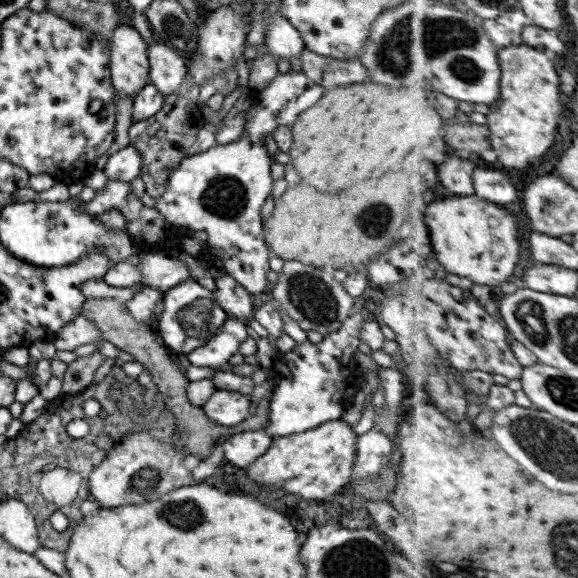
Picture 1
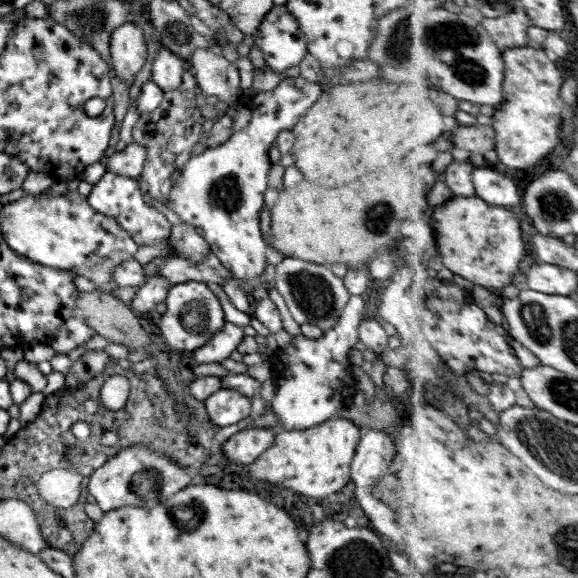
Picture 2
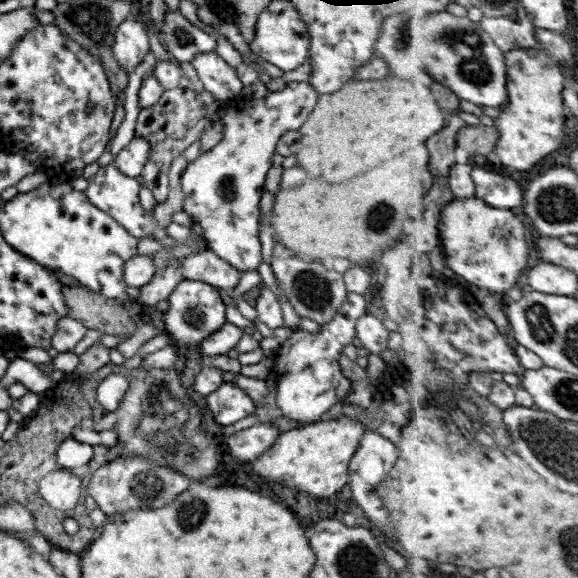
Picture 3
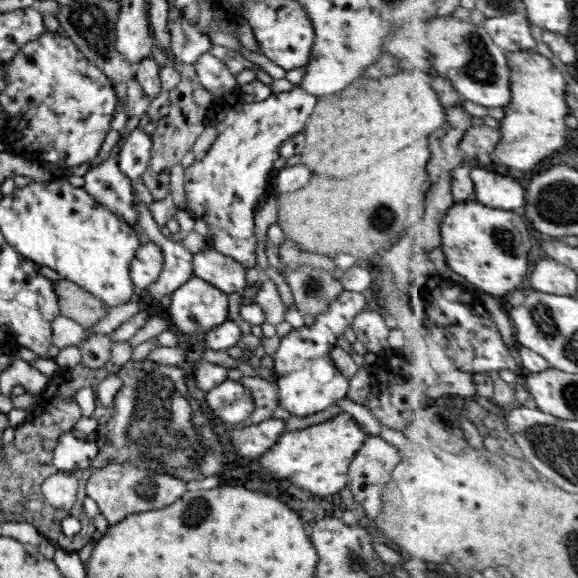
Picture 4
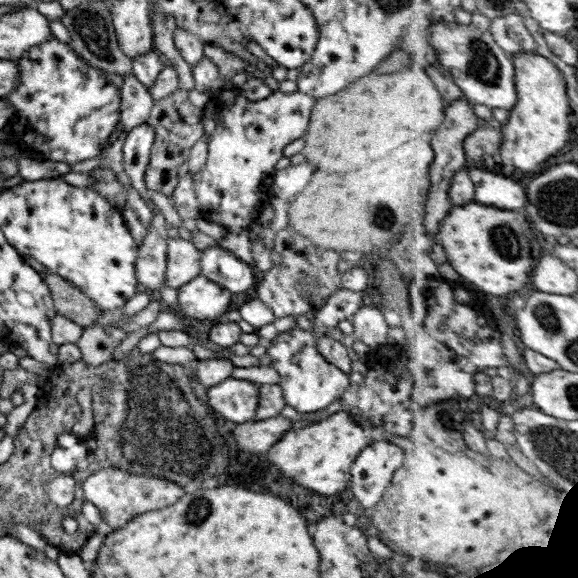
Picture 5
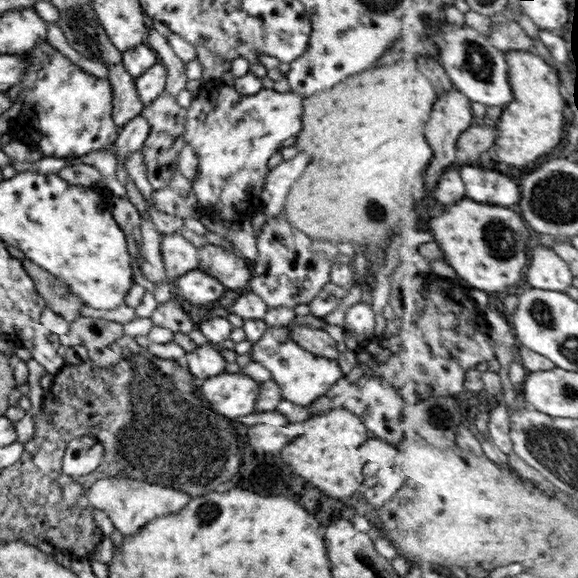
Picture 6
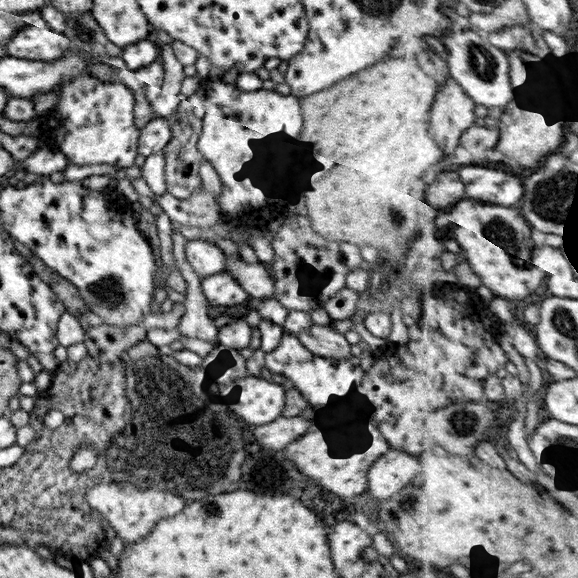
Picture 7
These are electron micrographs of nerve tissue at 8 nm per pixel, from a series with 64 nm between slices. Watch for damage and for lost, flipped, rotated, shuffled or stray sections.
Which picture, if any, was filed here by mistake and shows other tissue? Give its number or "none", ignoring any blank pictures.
none

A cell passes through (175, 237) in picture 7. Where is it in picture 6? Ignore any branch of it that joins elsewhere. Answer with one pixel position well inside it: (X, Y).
(171, 314)

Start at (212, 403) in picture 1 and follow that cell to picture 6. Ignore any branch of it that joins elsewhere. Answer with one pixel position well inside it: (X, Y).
(230, 394)

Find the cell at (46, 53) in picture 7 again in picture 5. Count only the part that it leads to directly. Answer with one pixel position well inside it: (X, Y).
(10, 37)

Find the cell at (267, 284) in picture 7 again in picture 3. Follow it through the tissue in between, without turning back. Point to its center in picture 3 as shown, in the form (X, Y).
(204, 266)

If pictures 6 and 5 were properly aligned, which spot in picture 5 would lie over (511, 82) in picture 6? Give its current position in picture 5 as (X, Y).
(520, 86)

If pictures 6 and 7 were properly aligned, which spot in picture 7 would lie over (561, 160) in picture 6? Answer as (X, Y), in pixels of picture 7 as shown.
(560, 160)

